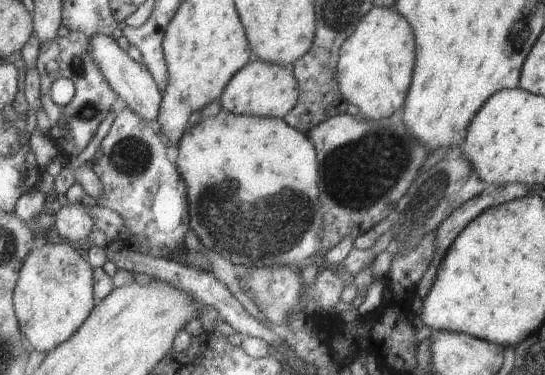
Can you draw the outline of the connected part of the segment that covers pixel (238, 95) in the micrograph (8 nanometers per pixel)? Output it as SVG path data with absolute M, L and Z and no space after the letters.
M253 58L228 81L221 94L221 108L239 115L283 119L294 108L299 97L299 86L290 67Z

